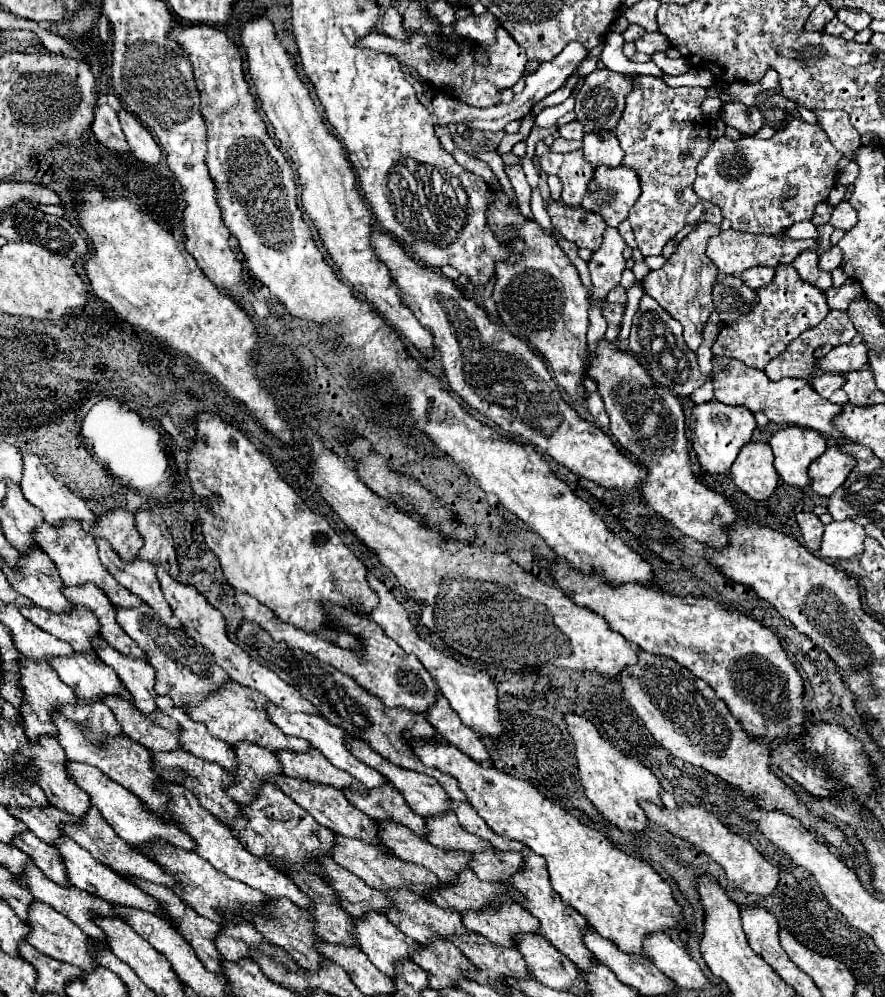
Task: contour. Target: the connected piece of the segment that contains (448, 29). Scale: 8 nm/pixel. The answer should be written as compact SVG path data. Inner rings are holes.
M482 13L482 15L468 15L468 17L460 17L456 19L452 25L446 25L442 27L442 33L444 35L452 35L452 33L458 33L460 37L468 37L468 39L474 39L478 41L482 47L486 45L492 45L496 35L496 17L492 13Z

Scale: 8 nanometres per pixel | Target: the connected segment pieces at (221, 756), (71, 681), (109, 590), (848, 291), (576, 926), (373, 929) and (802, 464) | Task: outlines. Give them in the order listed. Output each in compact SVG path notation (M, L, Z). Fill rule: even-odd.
M158 695L156 705L162 713L168 713L182 727L182 745L184 745L184 749L188 749L190 753L196 753L196 757L200 757L204 761L218 763L226 771L236 771L238 769L238 757L236 757L234 749L228 743L212 737L206 731L204 725L194 723L182 709L174 707L172 699Z
M74 653L72 657L60 657L52 661L52 667L60 679L74 689L74 693L84 701L104 701L104 697L124 697L134 705L132 695L124 689L122 681L116 677L114 669L98 661L94 655Z
M66 521L62 527L52 527L42 523L36 529L36 541L40 543L42 551L48 553L48 557L56 563L58 573L64 581L66 587L76 587L76 585L86 585L86 583L94 583L96 587L104 589L106 597L120 609L132 609L138 603L144 603L142 599L138 599L134 593L128 593L128 589L124 589L122 585L118 585L118 581L114 581L114 577L104 569L102 561L98 559L98 549L96 549L96 541L82 531L78 521Z
M848 279L842 287L832 287L826 291L826 299L828 299L828 307L830 309L838 309L838 311L844 311L848 307L848 303L862 295L862 287L858 281L852 281Z
M526 849L526 853L524 853L524 873L518 873L516 877L512 877L512 881L510 881L510 885L514 887L514 889L518 889L524 897L526 897L526 909L540 921L540 933L556 947L556 949L560 949L560 953L564 953L568 959L572 959L574 963L576 963L576 967L582 971L582 973L586 973L586 971L590 971L592 967L596 967L596 959L594 959L594 955L590 953L590 949L584 945L584 941L582 941L582 937L584 937L584 931L590 931L592 927L588 925L588 921L586 921L586 917L584 915L580 915L580 913L576 913L574 909L570 909L570 905L568 903L564 903L562 901L562 897L550 887L550 881L548 881L548 871L546 871L546 861L540 857L540 855L536 855L534 851L530 851L530 849Z
M368 913L366 919L356 919L354 927L360 949L388 977L392 977L400 957L412 957L420 949L420 943L396 929L384 913Z
M788 425L772 435L770 447L776 457L774 467L782 481L786 485L804 489L810 485L808 467L816 457L824 453L826 439L814 429Z

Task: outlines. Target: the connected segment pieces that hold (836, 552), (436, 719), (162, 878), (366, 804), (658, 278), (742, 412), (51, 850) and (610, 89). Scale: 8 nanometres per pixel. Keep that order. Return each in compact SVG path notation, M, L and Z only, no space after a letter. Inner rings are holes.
M832 521L824 527L820 555L826 559L856 557L864 551L864 527L854 521Z
M442 695L438 703L428 709L426 715L428 715L428 721L434 725L436 733L444 739L444 743L456 745L462 753L466 753L476 763L486 763L486 765L492 763L488 749L484 747L480 737L472 729L462 725L458 713L448 705L448 701Z
M92 807L86 817L82 819L80 825L66 825L64 833L68 837L72 837L80 847L84 847L88 853L92 853L94 859L98 859L100 863L108 865L114 873L126 877L126 879L142 879L142 881L150 881L150 883L158 883L164 887L174 889L176 887L176 877L172 877L172 873L164 871L156 861L152 861L150 857L146 857L144 853L132 849L124 839L120 839L116 835L116 831L104 821L104 817L100 817L100 811L96 807Z
M390 783L378 789L372 789L368 795L356 795L352 791L344 791L348 801L364 811L370 819L384 823L384 821L396 821L400 825L406 825L414 835L424 837L424 817L412 813L410 805L402 797L402 793L392 787Z
M702 221L696 223L696 229L680 241L676 253L664 263L664 267L658 271L650 271L644 277L644 291L650 297L654 297L676 321L680 321L684 329L682 331L684 341L694 353L702 343L702 331L704 331L706 319L714 311L712 285L718 279L718 269L706 257L706 241L716 233L720 233L720 225L708 225Z
M708 401L708 403L696 405L692 409L692 419L690 419L690 439L692 439L692 447L698 455L700 467L710 477L728 475L736 455L750 441L754 429L756 429L754 415L746 407L730 407L730 405L724 405L718 401Z
M30 831L24 833L22 837L18 837L18 839L14 841L14 845L16 845L18 849L22 849L24 853L28 853L30 859L34 861L34 865L40 867L42 873L44 873L46 877L50 877L54 883L58 883L58 885L68 885L70 889L74 887L74 885L70 885L70 881L68 881L68 873L64 871L64 861L62 861L60 851L58 851L56 847L46 845L44 841L40 841L40 839L38 839L34 833L30 833Z
M608 69L592 71L584 79L584 85L582 85L580 93L576 95L576 109L574 109L578 115L578 121L584 125L584 131L586 133L590 133L590 131L596 131L596 133L612 131L622 117L624 99L630 91L632 91L632 83L628 81L628 77L614 73L614 71L608 71Z

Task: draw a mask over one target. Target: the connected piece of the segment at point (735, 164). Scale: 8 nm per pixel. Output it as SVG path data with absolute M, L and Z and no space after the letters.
M792 119L786 129L778 131L770 139L742 137L738 141L730 141L726 137L718 137L696 169L698 177L694 181L694 191L706 201L716 203L722 209L722 215L732 221L732 229L758 235L778 235L798 221L808 221L814 207L828 199L828 193L836 181L834 177L838 177L836 163L840 159L842 155L828 141L822 127L810 125L804 119Z

